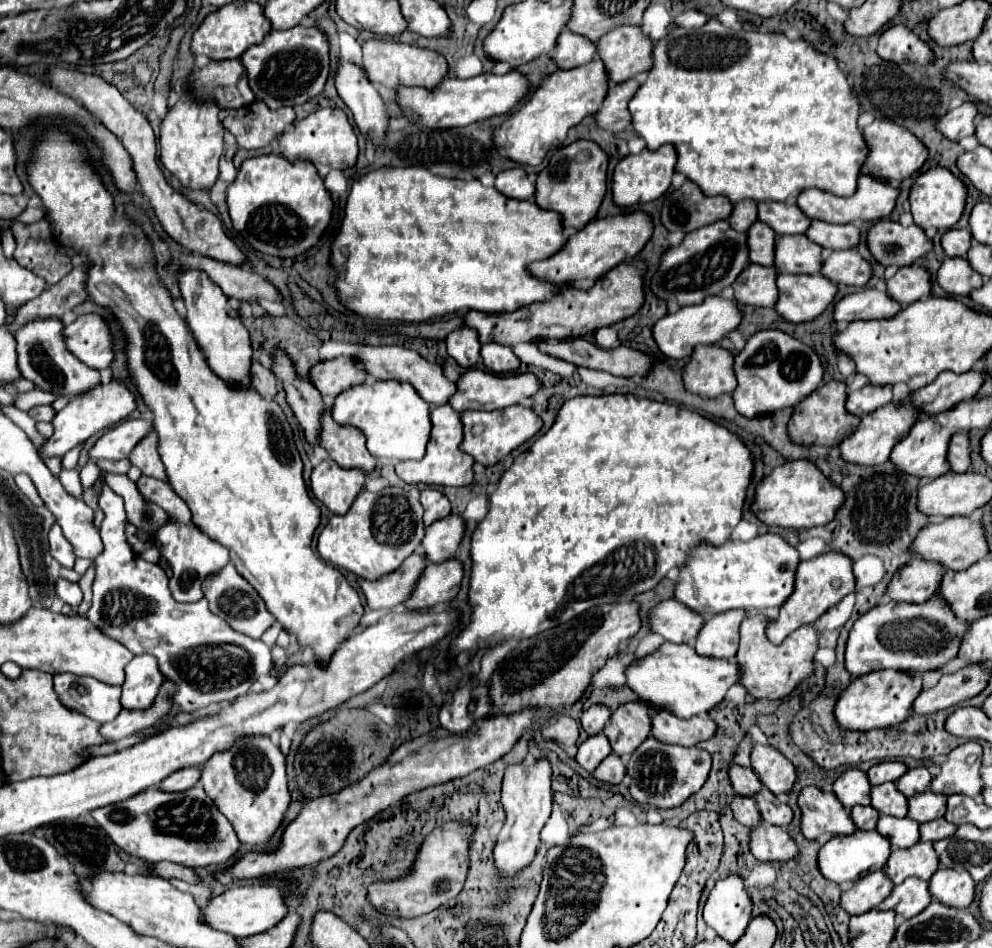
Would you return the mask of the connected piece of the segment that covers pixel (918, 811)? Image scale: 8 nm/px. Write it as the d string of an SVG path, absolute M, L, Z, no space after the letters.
M924 791L918 793L914 797L908 799L908 817L918 821L918 823L926 823L938 817L944 817L946 813L946 795L942 793L934 793L934 791Z

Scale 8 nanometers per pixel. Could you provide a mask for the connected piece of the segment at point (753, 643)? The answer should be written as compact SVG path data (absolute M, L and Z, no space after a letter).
M756 615L742 623L736 661L740 663L740 671L742 671L742 685L752 697L786 699L796 689L796 685L800 685L804 679L810 679L814 675L814 653L818 649L820 633L812 623L802 625L796 631L792 631L780 645L774 645L766 637L766 627L770 625L770 621L772 617Z

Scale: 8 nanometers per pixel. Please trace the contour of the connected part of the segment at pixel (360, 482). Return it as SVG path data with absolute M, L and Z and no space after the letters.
M324 459L312 469L310 485L314 497L332 513L346 513L358 493L364 489L364 479L364 471L342 469L332 459Z

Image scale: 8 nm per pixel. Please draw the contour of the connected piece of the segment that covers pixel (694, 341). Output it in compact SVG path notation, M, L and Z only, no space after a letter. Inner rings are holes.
M708 295L700 305L686 305L676 313L668 313L654 325L654 339L660 351L672 359L690 357L696 345L710 345L724 339L730 331L734 331L742 321L740 305L734 297Z

